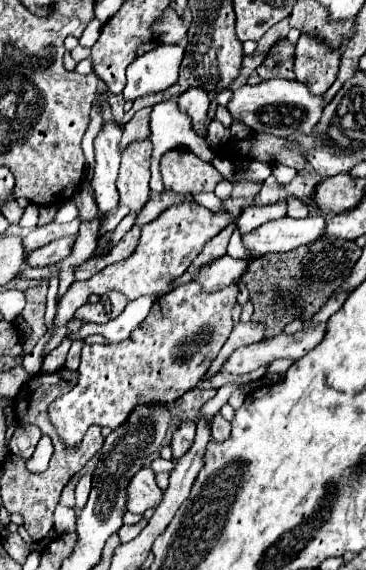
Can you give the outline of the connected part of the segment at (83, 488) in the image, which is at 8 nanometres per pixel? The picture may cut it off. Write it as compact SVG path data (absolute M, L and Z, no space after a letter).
M91 472L83 474L77 482L77 488L75 488L75 498L77 498L77 510L81 510L87 502L87 496L89 496L89 490L91 490Z

